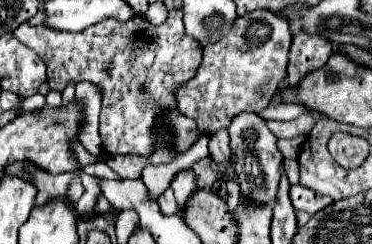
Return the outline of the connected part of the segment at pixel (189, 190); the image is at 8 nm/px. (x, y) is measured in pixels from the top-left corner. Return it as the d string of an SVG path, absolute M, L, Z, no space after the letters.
M191 169L179 171L171 181L171 189L175 191L175 197L177 197L177 203L179 203L179 211L185 211L189 199L195 195L195 191L199 191L197 175Z

